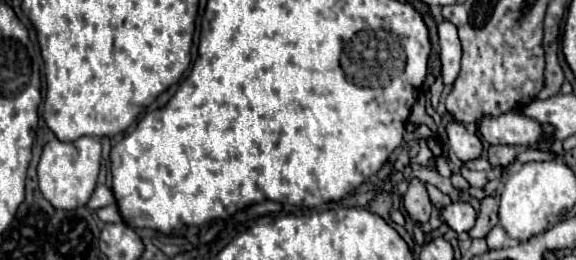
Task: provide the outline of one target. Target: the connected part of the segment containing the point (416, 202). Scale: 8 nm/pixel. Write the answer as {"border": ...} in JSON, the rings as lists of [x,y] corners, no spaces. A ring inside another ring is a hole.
{"border":[[[411,178],[409,190],[407,190],[403,202],[405,202],[405,210],[409,212],[409,216],[415,222],[421,222],[423,224],[423,222],[429,220],[433,206],[431,206],[431,200],[429,200],[425,182],[421,182],[419,178]]]}

